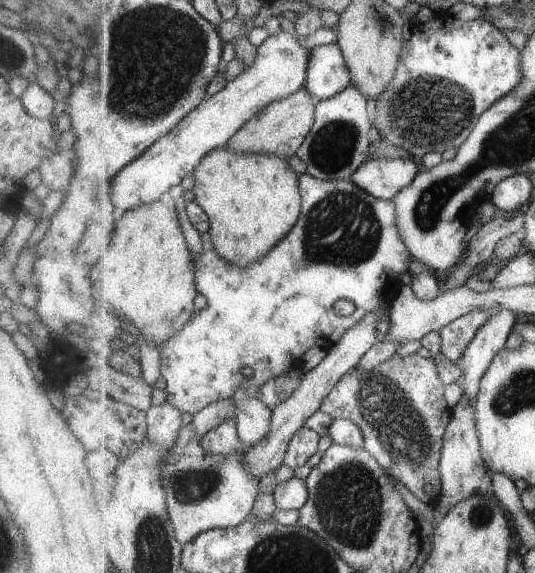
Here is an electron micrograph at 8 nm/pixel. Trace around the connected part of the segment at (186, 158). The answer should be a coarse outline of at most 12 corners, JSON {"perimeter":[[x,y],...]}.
{"perimeter":[[281,31],[113,179],[118,214],[158,201],[260,109],[306,87]]}

